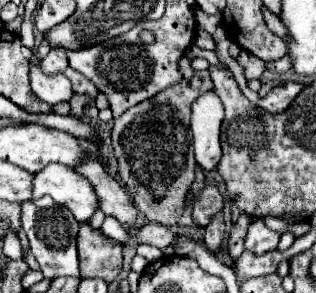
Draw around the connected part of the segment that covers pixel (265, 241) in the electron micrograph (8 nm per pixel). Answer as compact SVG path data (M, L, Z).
M256 218L248 230L248 236L246 236L246 248L256 252L256 254L264 254L264 252L270 252L278 246L278 240L280 240L282 232L276 232L276 230L270 230L266 224L264 224L264 218Z

